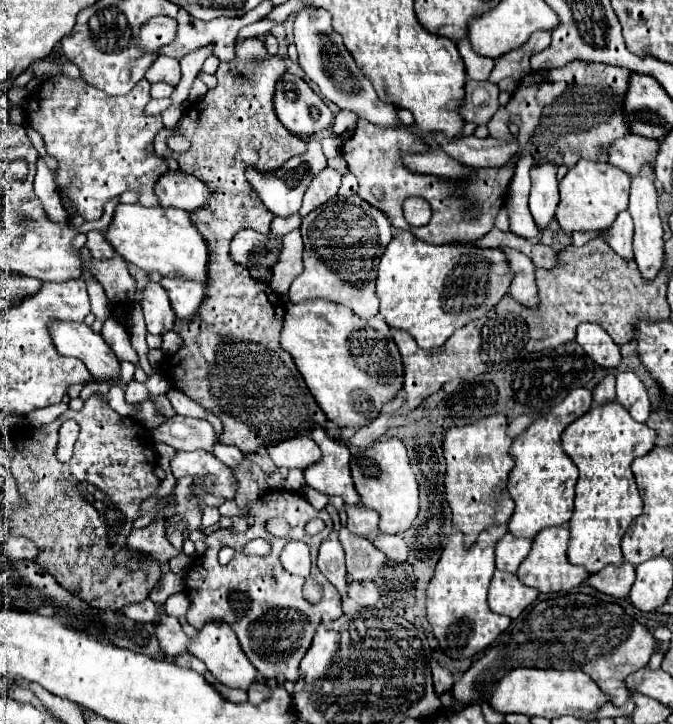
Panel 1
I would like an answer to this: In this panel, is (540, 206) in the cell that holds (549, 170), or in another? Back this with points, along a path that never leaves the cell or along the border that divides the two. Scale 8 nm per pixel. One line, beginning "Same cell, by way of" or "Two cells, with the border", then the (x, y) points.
Same cell, by way of (537, 196)

